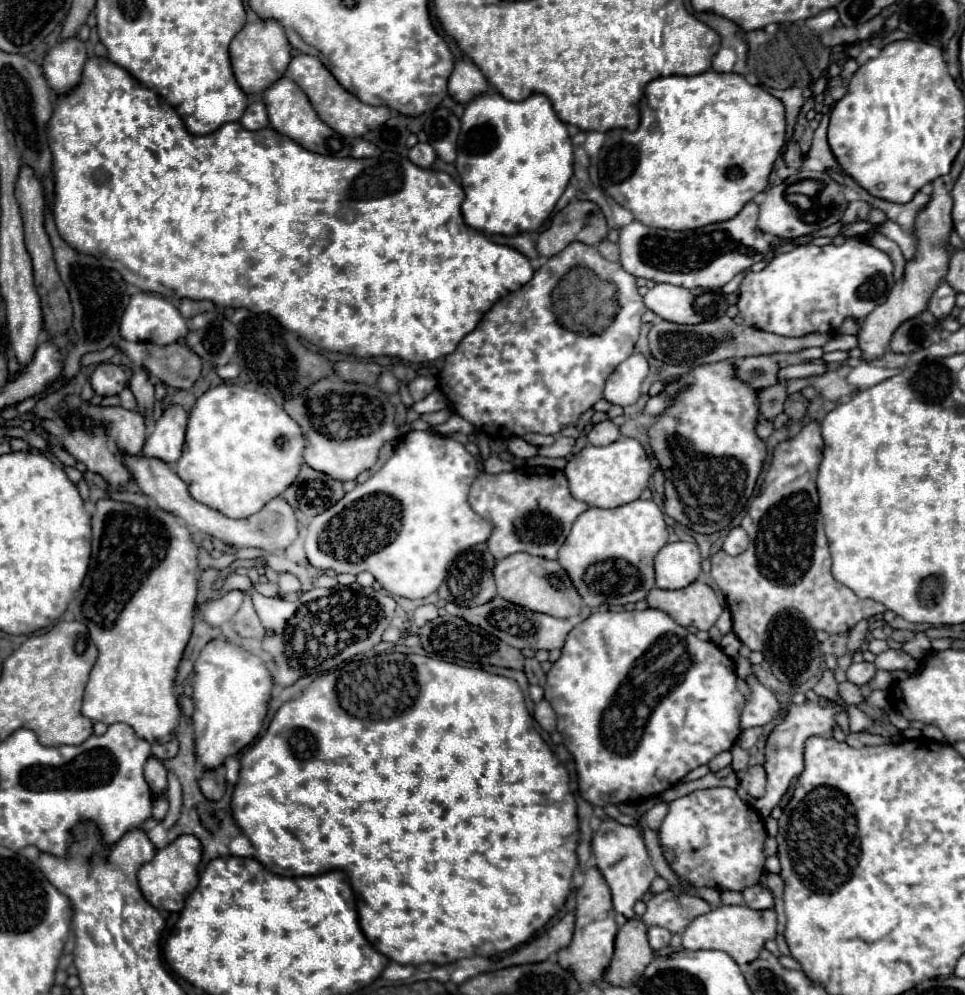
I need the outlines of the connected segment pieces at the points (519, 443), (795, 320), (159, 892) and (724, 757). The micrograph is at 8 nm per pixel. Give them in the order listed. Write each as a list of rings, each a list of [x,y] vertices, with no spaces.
[[[510,438],[508,440],[508,450],[516,456],[516,458],[532,458],[532,456],[536,456],[538,454],[538,448],[536,446],[532,446],[532,444],[528,444],[528,442],[524,442],[522,438]]]
[[[848,238],[842,246],[792,246],[788,252],[776,254],[764,270],[748,272],[744,276],[740,284],[738,310],[748,326],[756,326],[778,336],[806,336],[812,332],[834,334],[840,330],[844,320],[852,318],[856,322],[862,322],[876,306],[884,304],[892,286],[894,276],[888,254],[858,238]]]
[[[178,836],[172,844],[158,850],[156,856],[138,870],[138,884],[144,898],[156,908],[166,912],[180,912],[184,908],[186,896],[198,884],[198,864],[202,856],[202,846],[196,836]]]
[[[720,752],[718,756],[714,756],[714,758],[708,762],[708,766],[710,766],[712,772],[718,772],[718,770],[730,766],[730,762],[732,762],[732,754],[730,754],[730,752]]]

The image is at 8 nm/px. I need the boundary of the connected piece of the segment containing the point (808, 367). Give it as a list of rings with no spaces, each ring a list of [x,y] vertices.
[[[807,362],[780,368],[778,379],[791,380],[822,375],[828,370],[825,363]]]

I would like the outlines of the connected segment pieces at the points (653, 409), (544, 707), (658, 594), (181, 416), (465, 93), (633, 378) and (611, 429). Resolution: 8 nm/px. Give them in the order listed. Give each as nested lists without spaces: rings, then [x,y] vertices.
[[[658,394],[658,396],[654,396],[654,398],[648,400],[648,404],[644,406],[644,414],[648,414],[648,416],[658,416],[668,404],[670,404],[670,398],[664,396],[664,394]]]
[[[542,700],[536,704],[536,710],[534,710],[534,718],[536,722],[546,730],[546,732],[554,732],[556,730],[556,712],[552,712],[552,706]]]
[[[700,580],[682,590],[652,588],[646,602],[650,608],[670,614],[680,626],[694,626],[698,630],[710,630],[724,610],[714,590]]]
[[[170,406],[156,422],[152,434],[148,436],[142,456],[156,456],[166,464],[178,462],[184,446],[186,422],[188,422],[186,412],[180,406]]]
[[[468,58],[456,62],[454,72],[448,80],[448,94],[454,102],[468,104],[472,102],[472,96],[480,96],[480,92],[488,90],[490,86],[476,64],[472,64]]]
[[[634,352],[606,380],[604,398],[610,404],[618,406],[636,404],[640,396],[640,386],[646,376],[648,376],[648,360],[640,352]]]
[[[604,420],[600,424],[596,424],[592,428],[592,432],[588,434],[588,440],[590,444],[594,446],[606,446],[606,444],[612,444],[620,438],[620,428],[612,422],[612,420]]]

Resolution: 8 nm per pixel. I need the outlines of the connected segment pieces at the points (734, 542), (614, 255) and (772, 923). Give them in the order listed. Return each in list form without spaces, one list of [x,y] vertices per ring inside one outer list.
[[[732,528],[724,540],[724,552],[730,556],[738,556],[748,548],[748,534],[744,532],[744,528]]]
[[[604,240],[604,242],[598,244],[598,252],[600,252],[606,260],[610,260],[610,262],[618,262],[618,256],[620,256],[618,244],[612,244],[612,242]]]
[[[720,906],[712,912],[698,916],[682,934],[682,946],[686,950],[722,950],[734,958],[736,964],[748,964],[756,960],[764,942],[776,936],[776,912],[752,910],[748,906]]]

